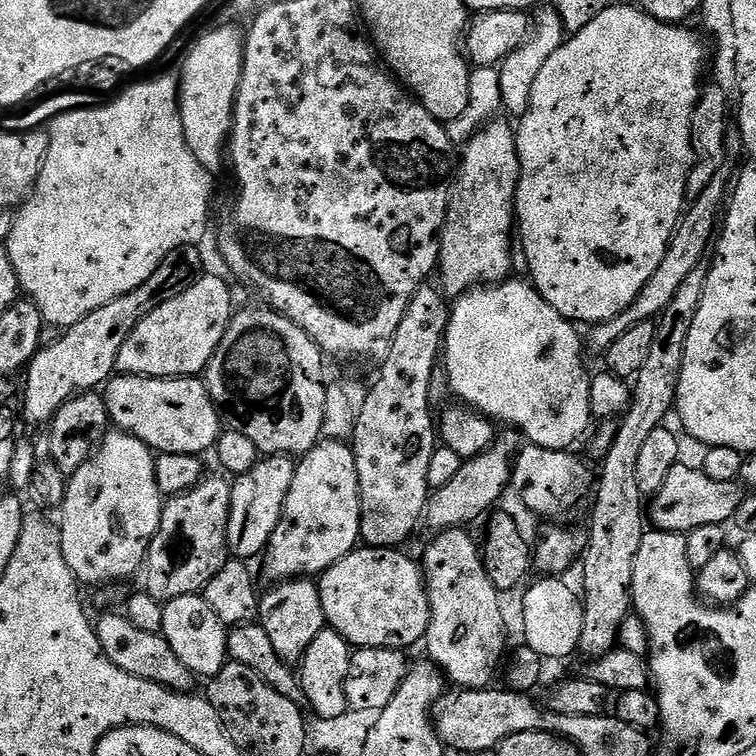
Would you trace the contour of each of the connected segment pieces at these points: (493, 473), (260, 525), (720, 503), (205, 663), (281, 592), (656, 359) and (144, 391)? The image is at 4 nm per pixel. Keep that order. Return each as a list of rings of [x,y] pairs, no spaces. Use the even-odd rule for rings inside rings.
[[[505,431],[505,436],[497,435],[491,446],[488,447],[481,456],[475,456],[469,460],[464,461],[462,470],[458,470],[457,476],[449,482],[447,486],[435,489],[428,497],[428,507],[426,509],[426,524],[429,524],[433,529],[433,533],[439,534],[450,530],[451,528],[464,528],[468,526],[471,520],[476,520],[487,517],[489,513],[497,507],[496,504],[504,496],[504,491],[509,491],[512,483],[512,466],[514,457],[518,451],[518,436],[515,431]]]
[[[264,456],[248,472],[235,477],[232,484],[230,518],[226,526],[228,551],[235,559],[252,562],[265,551],[278,526],[290,482],[294,482],[297,461],[290,456]]]
[[[681,462],[672,467],[670,474],[666,474],[662,490],[658,490],[651,497],[650,524],[653,529],[661,532],[681,534],[687,534],[698,526],[727,525],[735,517],[745,495],[745,489],[737,481],[714,482],[714,478],[706,478],[706,474],[699,467],[691,468],[687,462]]]
[[[203,595],[183,596],[167,601],[164,604],[160,632],[166,638],[166,642],[170,642],[170,650],[178,654],[178,658],[191,670],[193,677],[214,677],[218,670],[222,670],[224,665],[229,663],[229,629],[220,621],[218,614],[214,614],[214,610],[206,606]]]
[[[312,578],[279,581],[268,593],[265,591],[261,595],[258,622],[274,645],[274,654],[286,665],[299,665],[306,650],[310,650],[310,642],[314,642],[326,627],[319,583]]]
[[[701,266],[695,268],[690,275],[686,277],[686,282],[682,282],[682,286],[678,286],[678,294],[674,294],[673,300],[670,302],[670,306],[666,306],[664,313],[659,316],[655,321],[656,330],[654,332],[654,343],[650,346],[650,354],[646,354],[646,362],[642,366],[642,370],[634,378],[634,383],[631,385],[632,390],[632,402],[628,406],[628,411],[624,413],[622,419],[616,424],[616,437],[614,442],[610,446],[608,452],[603,453],[602,460],[604,465],[601,466],[600,472],[598,468],[598,483],[594,488],[594,497],[596,501],[592,504],[592,525],[588,528],[588,540],[586,536],[586,547],[582,552],[582,564],[584,560],[584,590],[582,589],[582,599],[584,606],[584,625],[582,626],[582,636],[579,646],[581,653],[585,652],[585,657],[595,658],[612,651],[613,648],[617,647],[620,638],[620,627],[625,618],[633,611],[632,607],[632,583],[634,582],[634,558],[638,558],[638,546],[642,546],[642,538],[646,531],[646,508],[642,503],[642,497],[638,490],[638,457],[642,451],[642,445],[646,442],[646,438],[650,438],[650,434],[654,434],[656,428],[661,427],[665,423],[664,420],[670,413],[675,409],[676,406],[676,395],[678,394],[678,382],[680,381],[680,375],[682,374],[682,358],[686,354],[686,338],[690,334],[690,326],[694,326],[694,314],[698,314],[698,302],[702,302],[702,290],[706,286],[706,278],[708,277],[708,268]]]
[[[116,374],[107,381],[102,395],[109,421],[119,431],[129,432],[141,440],[153,453],[200,456],[207,448],[208,451],[215,449],[220,438],[222,413],[212,401],[207,383],[195,376],[163,380]]]

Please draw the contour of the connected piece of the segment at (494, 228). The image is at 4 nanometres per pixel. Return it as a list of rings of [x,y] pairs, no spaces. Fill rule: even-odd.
[[[493,118],[475,132],[462,150],[462,159],[448,197],[448,217],[440,233],[439,287],[449,297],[464,295],[477,285],[497,283],[509,275],[514,248],[514,201],[520,177],[513,125]]]

